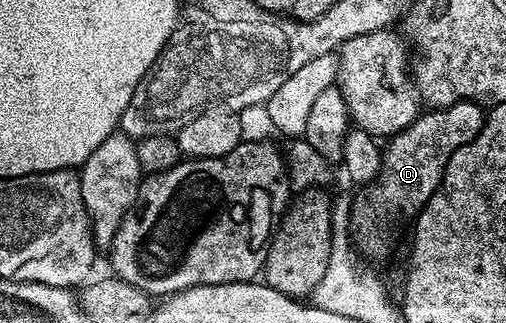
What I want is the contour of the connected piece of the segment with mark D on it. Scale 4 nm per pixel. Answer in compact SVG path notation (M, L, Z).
M460 102L454 106L433 108L422 113L412 126L400 130L388 139L381 155L381 171L377 173L376 178L368 187L369 194L363 195L361 202L360 198L354 201L352 209L352 241L366 259L384 256L389 244L389 229L392 228L393 222L401 222L404 218L416 219L421 209L427 204L429 197L437 191L437 186L441 183L441 177L444 176L453 153L459 147L466 146L471 140L475 140L477 133L485 127L486 117L486 111L475 102Z

